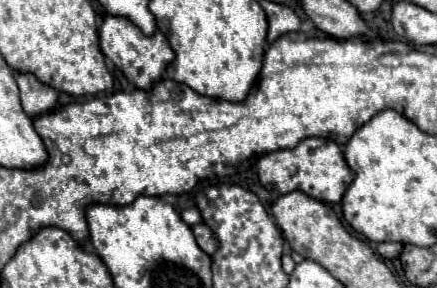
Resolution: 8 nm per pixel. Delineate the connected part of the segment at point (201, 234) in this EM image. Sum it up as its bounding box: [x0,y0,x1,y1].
[193,223,219,255]

